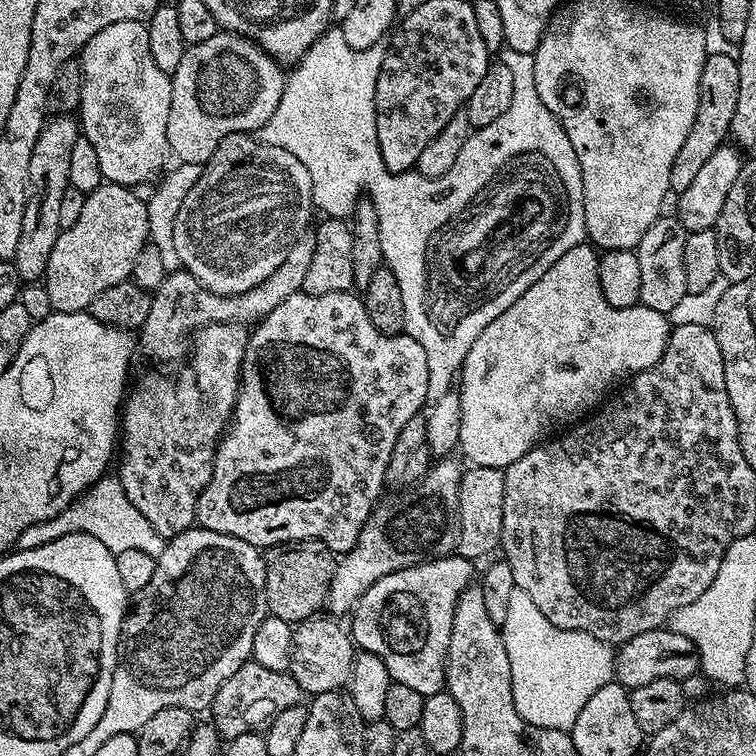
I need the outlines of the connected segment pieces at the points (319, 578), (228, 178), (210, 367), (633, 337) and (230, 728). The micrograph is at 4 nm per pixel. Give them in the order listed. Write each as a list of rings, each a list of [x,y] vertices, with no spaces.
[[[295,540],[289,544],[275,544],[264,552],[264,569],[266,570],[266,602],[271,615],[282,618],[293,626],[302,620],[310,620],[327,605],[330,582],[336,573],[337,553],[321,542],[321,540]]]
[[[230,134],[222,138],[216,152],[207,164],[198,182],[182,199],[174,218],[173,236],[180,267],[190,273],[203,288],[219,296],[237,296],[246,290],[256,288],[278,266],[282,258],[290,254],[297,238],[309,227],[308,219],[314,213],[312,183],[310,174],[294,154],[282,150],[276,144],[268,146],[259,139],[244,134]]]
[[[240,322],[206,324],[195,329],[188,365],[173,380],[156,372],[142,377],[140,385],[133,392],[131,389],[123,405],[122,447],[118,452],[118,475],[122,490],[126,490],[126,498],[134,502],[134,507],[162,537],[171,538],[193,527],[198,498],[212,477],[216,449],[234,419],[236,399],[240,393],[240,371],[244,365],[249,335],[249,329]]]
[[[591,243],[566,250],[510,310],[502,310],[502,314],[474,338],[474,346],[470,346],[470,354],[466,354],[458,377],[462,402],[462,434],[458,448],[464,451],[465,461],[472,460],[468,462],[478,468],[507,468],[538,442],[591,413],[621,382],[654,366],[654,362],[662,358],[670,331],[667,315],[643,306],[610,306],[598,282],[599,265],[600,256]]]
[[[249,662],[243,664],[236,673],[230,674],[226,682],[222,682],[222,690],[218,690],[210,709],[210,723],[225,741],[230,741],[238,738],[238,734],[263,729],[278,714],[282,714],[282,710],[301,703],[301,700],[300,687],[291,672],[266,670],[266,666]]]

